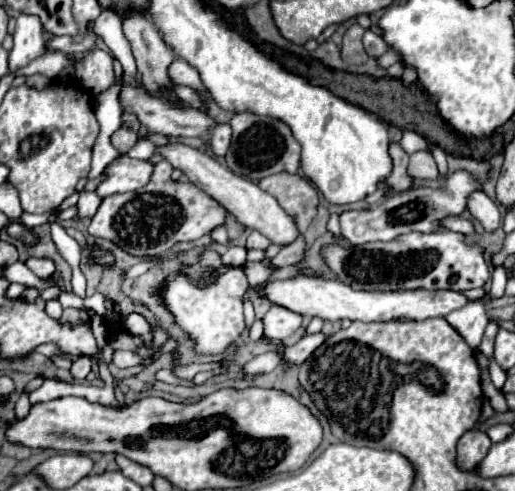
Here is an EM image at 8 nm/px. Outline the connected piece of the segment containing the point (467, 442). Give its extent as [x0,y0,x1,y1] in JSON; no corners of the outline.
[457,430,491,470]

